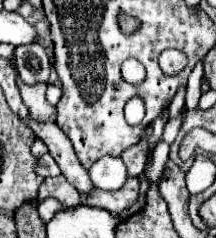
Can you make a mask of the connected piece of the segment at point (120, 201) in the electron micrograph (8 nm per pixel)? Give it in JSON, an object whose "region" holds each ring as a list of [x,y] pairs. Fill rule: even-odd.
{"region":[[[129,178],[119,190],[115,192],[103,192],[93,188],[91,192],[87,192],[83,196],[83,204],[85,206],[95,206],[95,208],[103,208],[111,214],[119,214],[125,208],[129,208],[139,196],[139,180],[137,178]]]}

